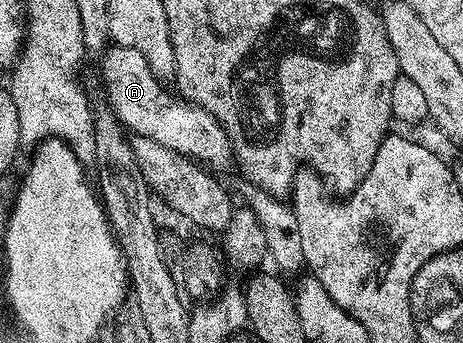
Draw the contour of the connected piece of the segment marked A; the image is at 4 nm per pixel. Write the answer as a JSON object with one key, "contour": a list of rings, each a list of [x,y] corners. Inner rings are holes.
{"contour":[[[110,44],[101,61],[101,81],[105,84],[105,97],[113,113],[130,134],[155,139],[171,151],[189,157],[210,171],[233,169],[233,148],[221,124],[198,105],[192,105],[176,92],[168,93],[166,86],[147,67],[147,59],[131,47]]]}

